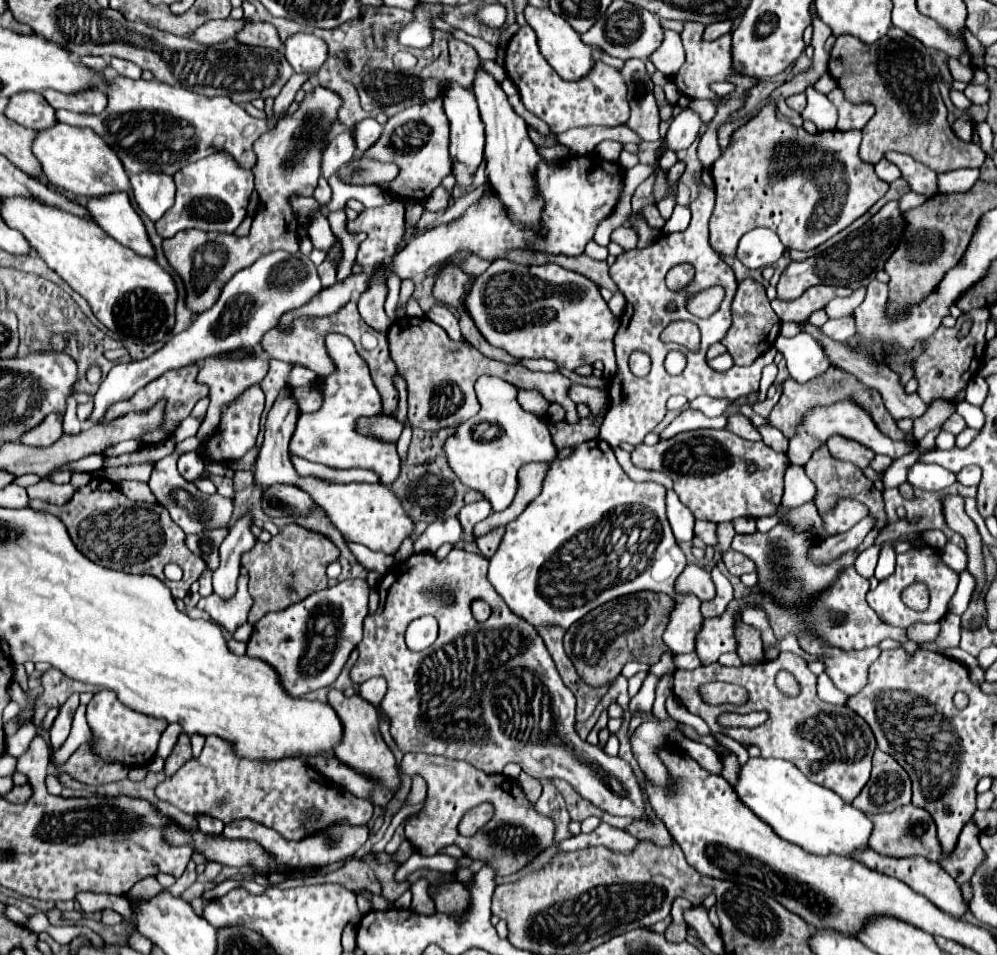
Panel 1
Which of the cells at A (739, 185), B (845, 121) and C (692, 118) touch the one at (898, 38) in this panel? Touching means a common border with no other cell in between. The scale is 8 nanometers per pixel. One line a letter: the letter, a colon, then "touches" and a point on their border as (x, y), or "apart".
A: touches (859, 150)
B: touches (858, 104)
C: apart

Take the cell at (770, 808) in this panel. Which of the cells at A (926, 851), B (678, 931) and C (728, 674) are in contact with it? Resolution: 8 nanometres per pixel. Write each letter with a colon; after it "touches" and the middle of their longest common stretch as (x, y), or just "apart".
A: touches (871, 830)
B: apart
C: touches (808, 777)

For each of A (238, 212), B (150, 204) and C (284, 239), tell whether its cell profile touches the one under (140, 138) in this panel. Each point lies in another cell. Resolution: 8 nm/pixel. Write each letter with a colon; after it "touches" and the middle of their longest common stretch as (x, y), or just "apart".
A: touches (212, 153)
B: touches (152, 171)
C: touches (254, 149)

